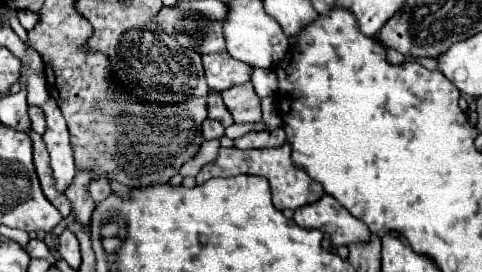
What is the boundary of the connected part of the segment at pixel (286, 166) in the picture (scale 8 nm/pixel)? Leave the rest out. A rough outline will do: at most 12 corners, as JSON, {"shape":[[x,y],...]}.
{"shape":[[220,148],[196,176],[256,174],[272,188],[278,210],[324,196],[318,182],[294,170],[292,148]]}

